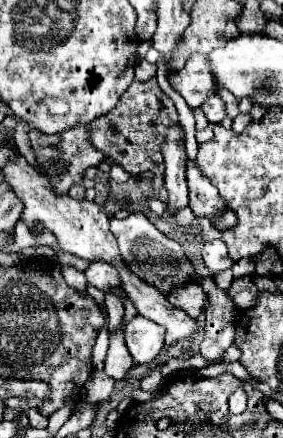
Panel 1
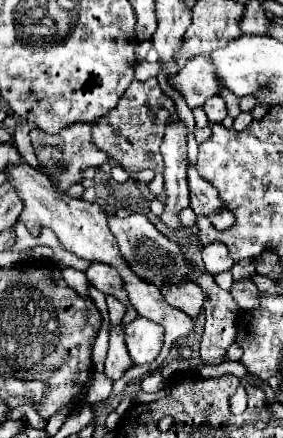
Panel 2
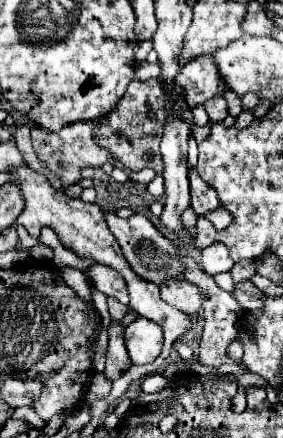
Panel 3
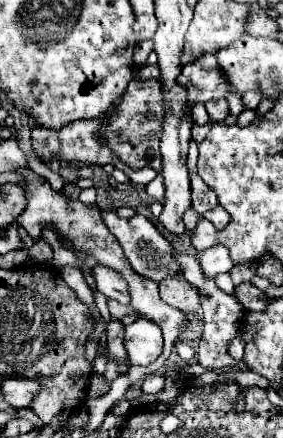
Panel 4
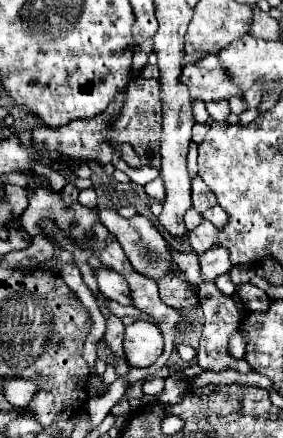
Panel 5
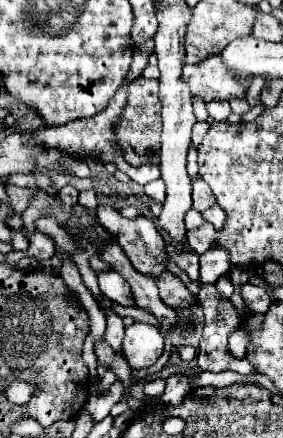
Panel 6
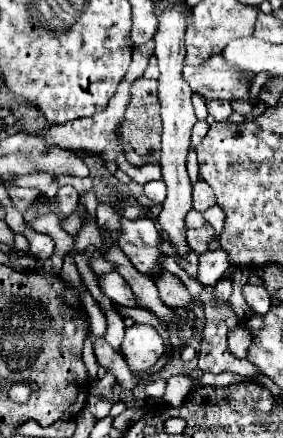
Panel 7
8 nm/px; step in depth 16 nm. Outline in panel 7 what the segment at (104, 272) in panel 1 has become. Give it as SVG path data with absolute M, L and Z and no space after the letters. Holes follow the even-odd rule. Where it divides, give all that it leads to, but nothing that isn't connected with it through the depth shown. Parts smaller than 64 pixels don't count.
M110 272L110 274L106 274L106 276L100 276L100 288L102 288L102 292L104 292L108 298L112 298L116 304L138 308L138 300L136 300L134 292L130 290L128 282L126 282L118 272Z

